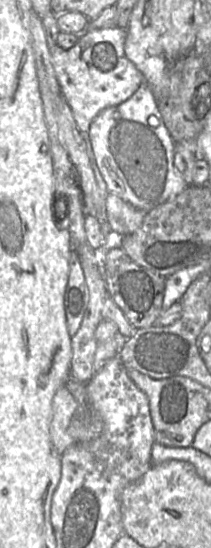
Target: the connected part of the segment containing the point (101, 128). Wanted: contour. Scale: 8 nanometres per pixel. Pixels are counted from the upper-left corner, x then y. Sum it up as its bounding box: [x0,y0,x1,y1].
[88,82,188,214]

